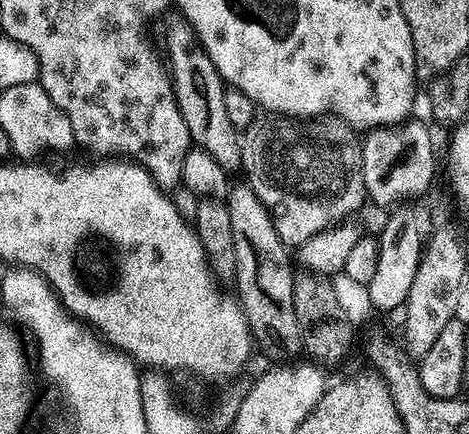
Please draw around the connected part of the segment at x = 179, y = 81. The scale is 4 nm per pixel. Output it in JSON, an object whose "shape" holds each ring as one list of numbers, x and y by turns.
{"shape":[[175,16,167,24,164,52,168,57,170,79,174,82,176,104,180,108,180,116,184,116,184,124,188,124,191,143,197,149,208,152,208,156,212,156,212,160,216,160,216,164,220,164,220,168,227,172,241,171,242,139,224,109,224,92,227,87,185,18]]}

